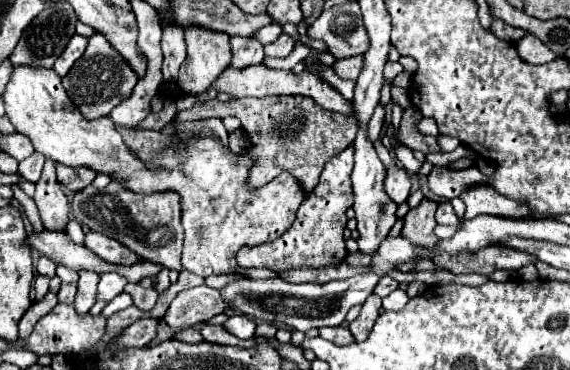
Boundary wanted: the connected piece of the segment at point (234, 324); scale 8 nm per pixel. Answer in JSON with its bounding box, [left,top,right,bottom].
[225,313,257,339]

